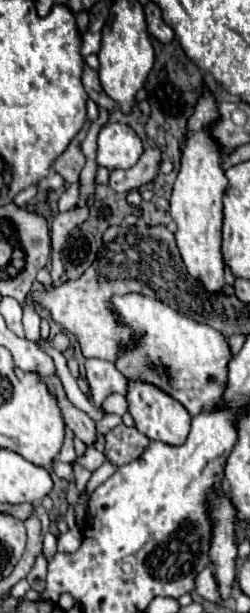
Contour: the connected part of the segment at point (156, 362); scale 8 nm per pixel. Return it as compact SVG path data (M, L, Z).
M141 294L113 296L111 304L121 322L137 332L137 346L133 350L123 350L115 362L127 380L143 380L159 386L179 400L191 416L221 406L219 398L227 382L227 362L231 360L227 336Z

